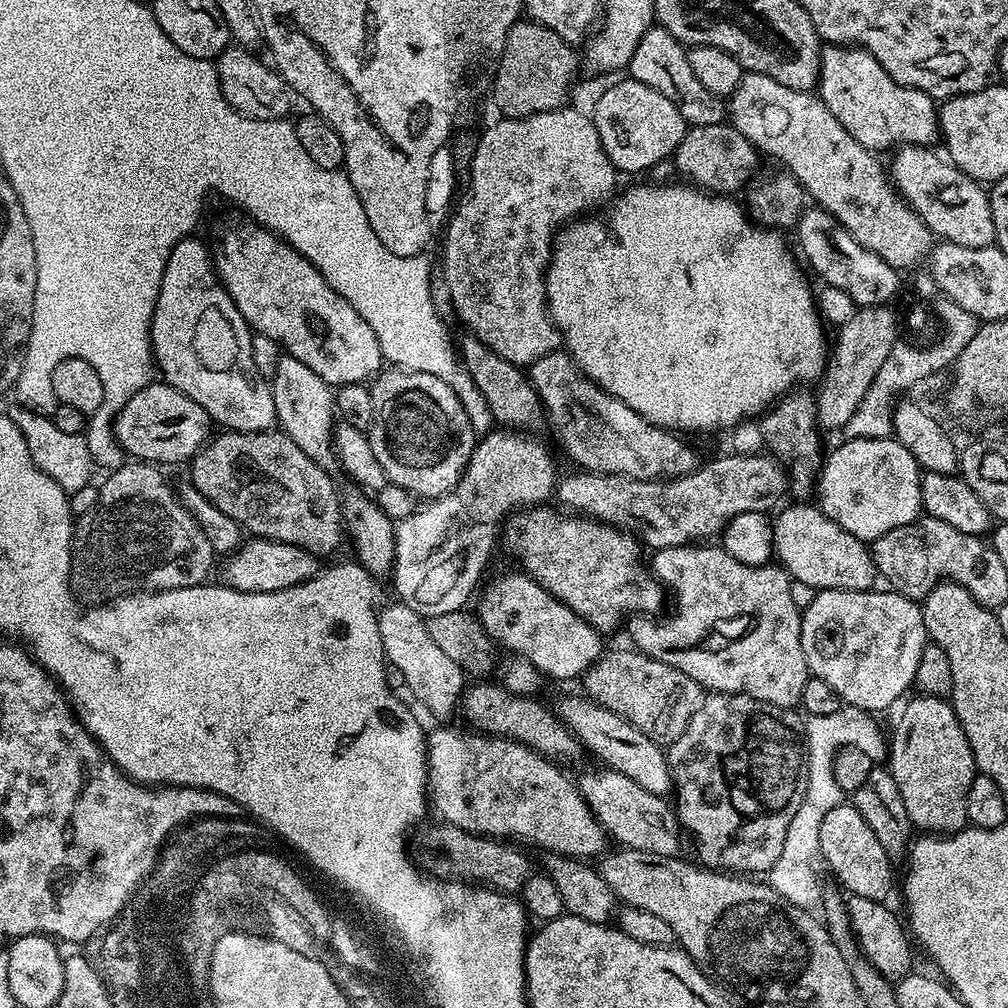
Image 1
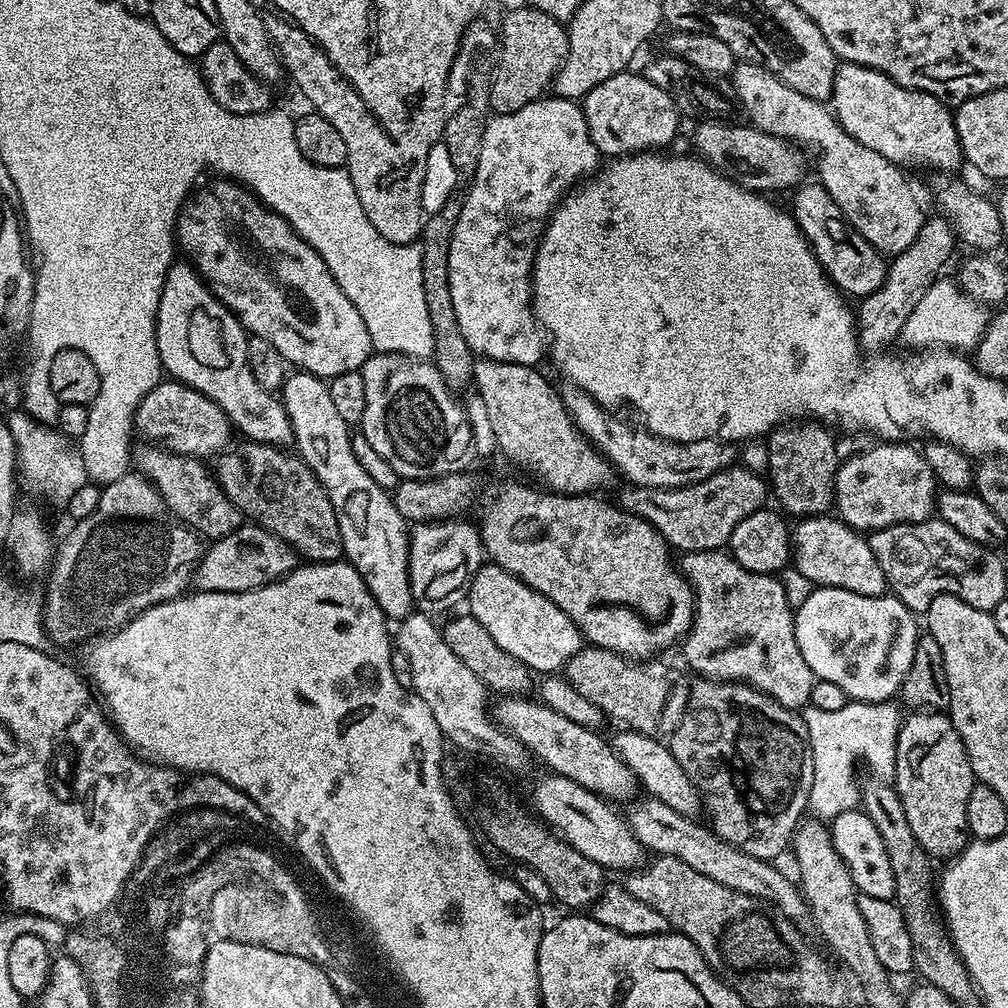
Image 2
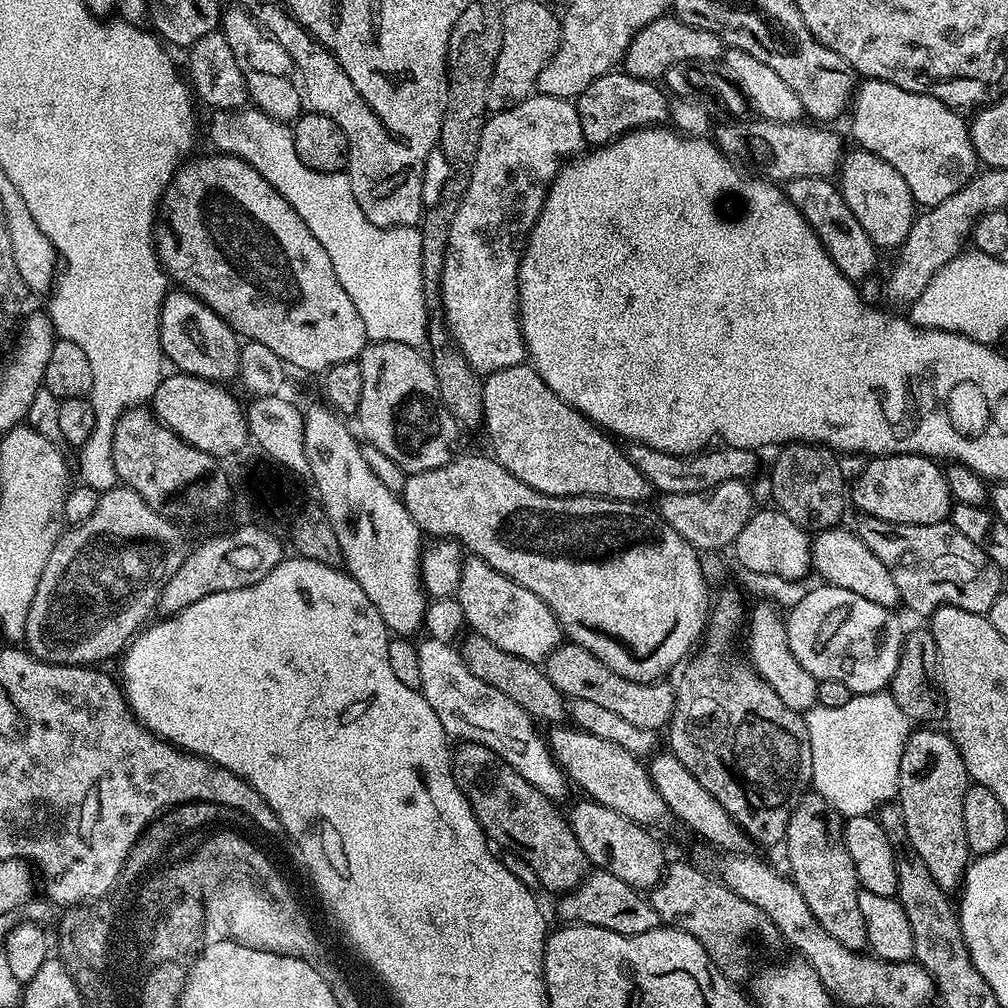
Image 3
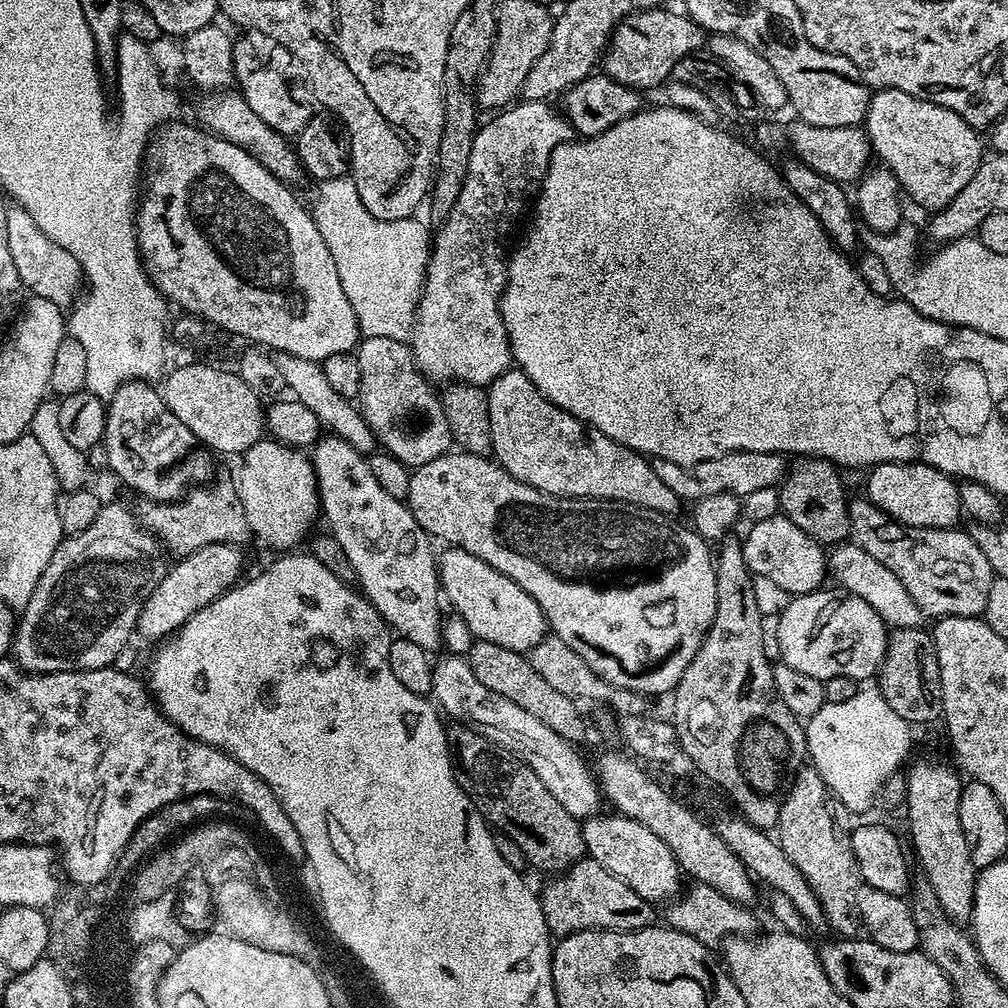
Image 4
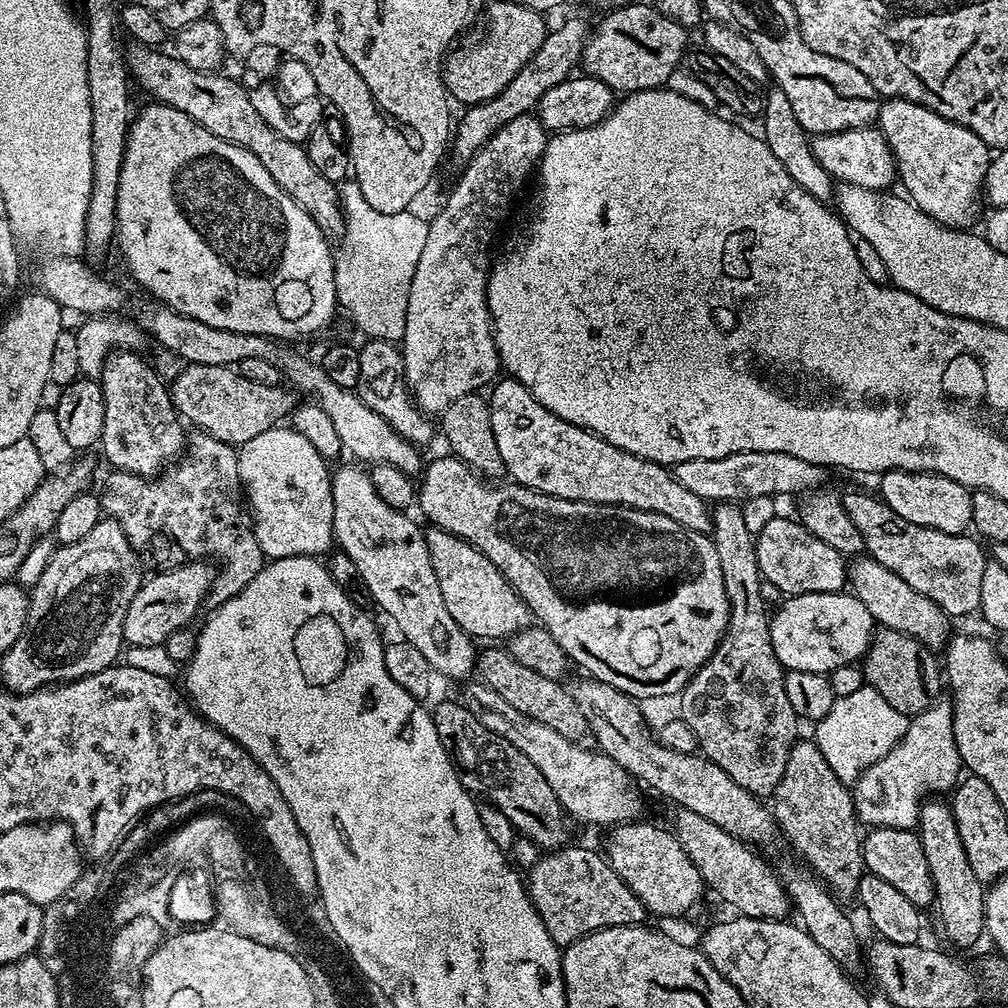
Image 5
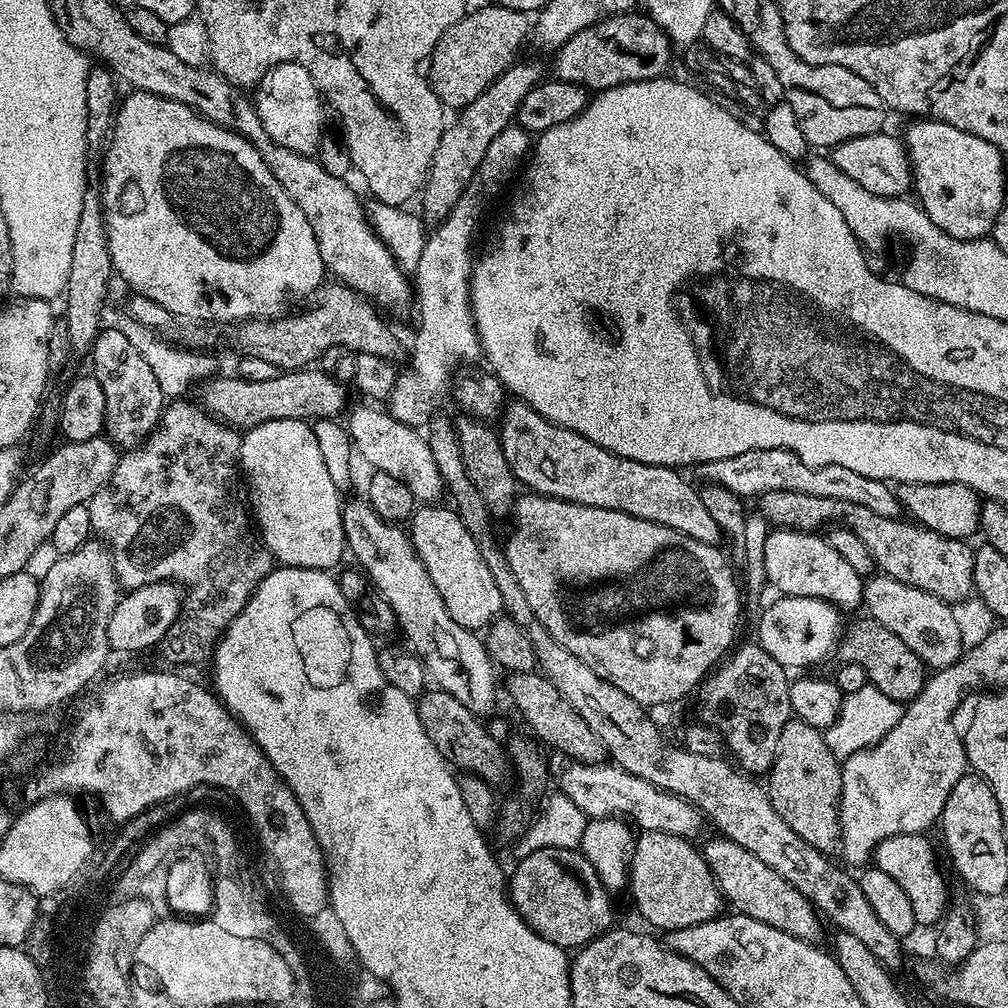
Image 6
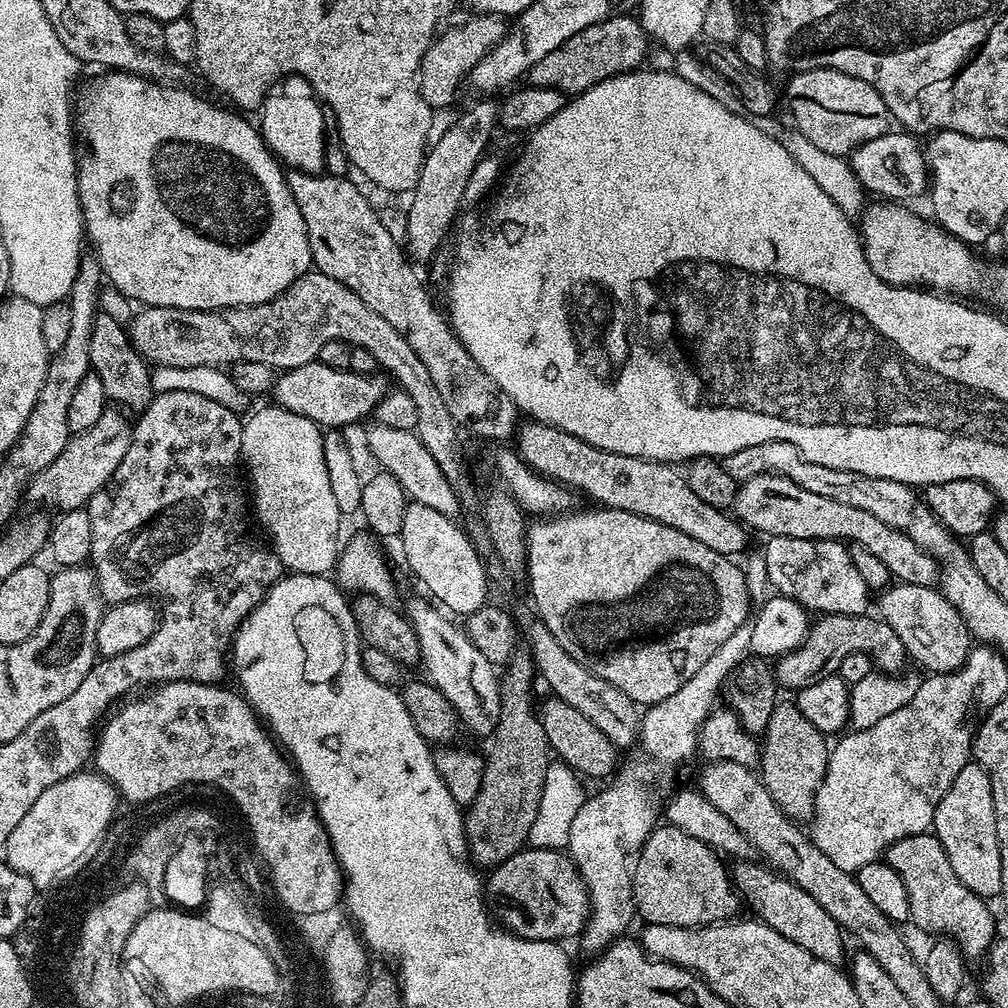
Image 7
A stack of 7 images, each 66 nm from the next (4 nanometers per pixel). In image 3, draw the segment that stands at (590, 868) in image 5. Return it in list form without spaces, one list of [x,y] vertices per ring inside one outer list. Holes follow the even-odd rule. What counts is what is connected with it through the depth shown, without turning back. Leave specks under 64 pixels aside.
[[[603,870],[589,871],[588,877],[578,887],[559,897],[561,921],[570,924],[589,924],[606,930],[614,930],[623,936],[646,934],[646,930],[661,927],[658,910],[643,891],[631,888],[622,878]]]

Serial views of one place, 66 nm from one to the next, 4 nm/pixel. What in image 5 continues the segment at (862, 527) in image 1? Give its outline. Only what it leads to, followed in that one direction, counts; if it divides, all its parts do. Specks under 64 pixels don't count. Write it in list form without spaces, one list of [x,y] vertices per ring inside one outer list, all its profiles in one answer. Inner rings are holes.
[[[897,468],[883,473],[879,480],[878,495],[894,514],[898,514],[898,518],[906,518],[906,522],[914,522],[914,526],[926,526],[955,536],[963,536],[971,529],[972,492],[966,486],[933,472],[907,472]]]

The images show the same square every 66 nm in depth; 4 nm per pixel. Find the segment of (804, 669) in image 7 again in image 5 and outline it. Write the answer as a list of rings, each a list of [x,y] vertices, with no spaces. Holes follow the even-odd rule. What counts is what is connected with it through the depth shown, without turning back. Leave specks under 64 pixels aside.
[[[877,627],[871,647],[862,657],[862,667],[867,687],[878,690],[894,710],[903,716],[914,717],[932,707],[941,695],[942,668],[934,657],[933,649],[898,630]],[[940,692],[940,693],[939,693]]]

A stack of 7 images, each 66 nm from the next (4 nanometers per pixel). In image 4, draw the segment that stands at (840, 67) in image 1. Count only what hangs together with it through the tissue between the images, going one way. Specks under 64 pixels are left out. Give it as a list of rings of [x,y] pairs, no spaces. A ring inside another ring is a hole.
[[[879,89],[868,103],[863,127],[868,133],[868,143],[872,145],[875,159],[894,173],[907,199],[909,196],[914,203],[921,204],[927,210],[946,207],[962,190],[962,186],[974,178],[982,159],[977,129],[971,128],[961,116],[954,114],[954,110],[946,110],[946,106],[938,106],[929,100],[914,98],[914,94],[906,94],[902,90]]]

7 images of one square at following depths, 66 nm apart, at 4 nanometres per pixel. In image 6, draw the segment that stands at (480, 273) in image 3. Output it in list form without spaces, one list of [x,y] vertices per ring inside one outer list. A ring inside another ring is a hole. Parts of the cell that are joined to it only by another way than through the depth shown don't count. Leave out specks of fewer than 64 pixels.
[[[509,126],[506,130],[502,130],[502,134],[498,134],[498,138],[494,138],[494,142],[490,142],[490,146],[486,146],[486,155],[482,157],[482,162],[478,162],[478,170],[473,174],[472,180],[466,186],[464,196],[459,202],[448,211],[448,217],[444,220],[439,221],[435,225],[436,228],[427,233],[424,245],[422,246],[422,258],[418,258],[418,266],[414,270],[414,309],[416,308],[416,333],[412,336],[412,344],[416,349],[412,352],[412,369],[409,372],[399,373],[395,377],[395,388],[392,389],[391,394],[386,398],[386,410],[392,417],[398,422],[402,422],[406,426],[411,428],[419,429],[421,426],[427,425],[428,421],[432,419],[434,413],[437,411],[436,404],[440,404],[450,392],[450,375],[448,376],[448,367],[451,366],[452,360],[457,360],[458,363],[464,364],[460,366],[472,366],[477,359],[478,361],[482,356],[482,349],[480,346],[480,335],[476,332],[476,317],[472,315],[472,274],[474,271],[474,256],[472,260],[472,235],[476,232],[476,223],[484,216],[484,211],[487,210],[488,204],[484,200],[492,200],[500,192],[500,187],[503,184],[508,184],[512,180],[512,175],[521,171],[522,165],[525,163],[526,157],[530,152],[530,134],[526,130],[517,128],[515,126]]]

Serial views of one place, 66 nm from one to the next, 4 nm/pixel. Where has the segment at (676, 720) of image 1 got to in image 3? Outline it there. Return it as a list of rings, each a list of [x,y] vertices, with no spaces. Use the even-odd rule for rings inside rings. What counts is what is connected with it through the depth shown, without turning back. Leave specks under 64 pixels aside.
[[[564,642],[555,648],[546,661],[546,671],[554,686],[565,698],[587,698],[597,706],[603,706],[605,710],[614,710],[614,714],[626,718],[630,726],[660,730],[672,720],[676,689],[671,683],[668,685],[664,680],[653,680],[651,684],[647,684],[622,678],[622,674],[616,674],[610,666],[606,666],[606,662],[602,662],[594,654],[590,654],[590,650],[577,644]]]

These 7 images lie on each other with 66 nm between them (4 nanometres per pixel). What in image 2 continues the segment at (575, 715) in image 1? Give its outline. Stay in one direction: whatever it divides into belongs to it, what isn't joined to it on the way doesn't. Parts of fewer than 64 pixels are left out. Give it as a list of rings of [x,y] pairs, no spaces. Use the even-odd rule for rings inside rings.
[[[620,730],[616,737],[611,737],[610,743],[616,755],[622,758],[622,762],[630,766],[630,770],[636,776],[637,785],[643,791],[645,788],[648,791],[645,793],[651,799],[666,802],[670,810],[678,810],[678,814],[683,816],[695,817],[696,811],[701,811],[702,801],[694,782],[690,782],[682,766],[678,766],[678,758],[674,758],[671,747],[663,739],[647,736],[641,732]]]

